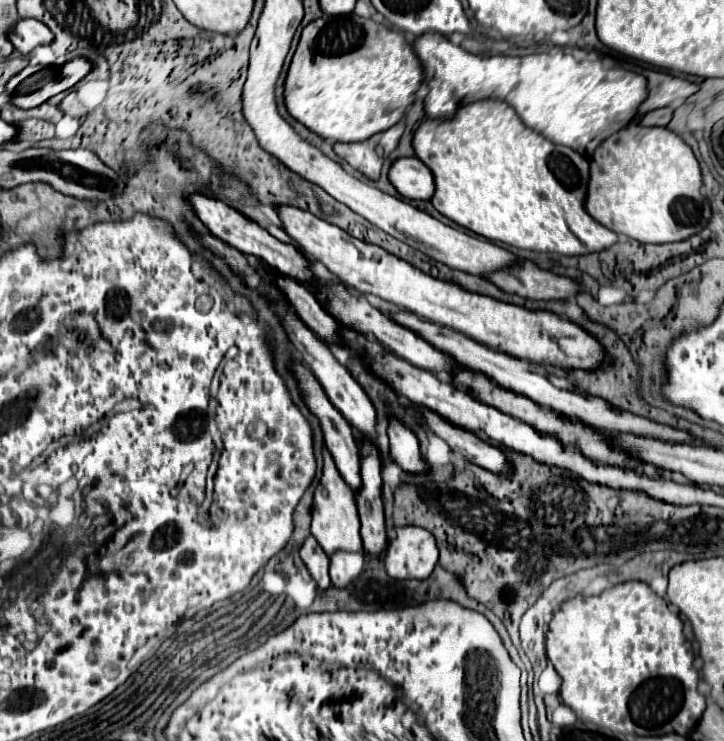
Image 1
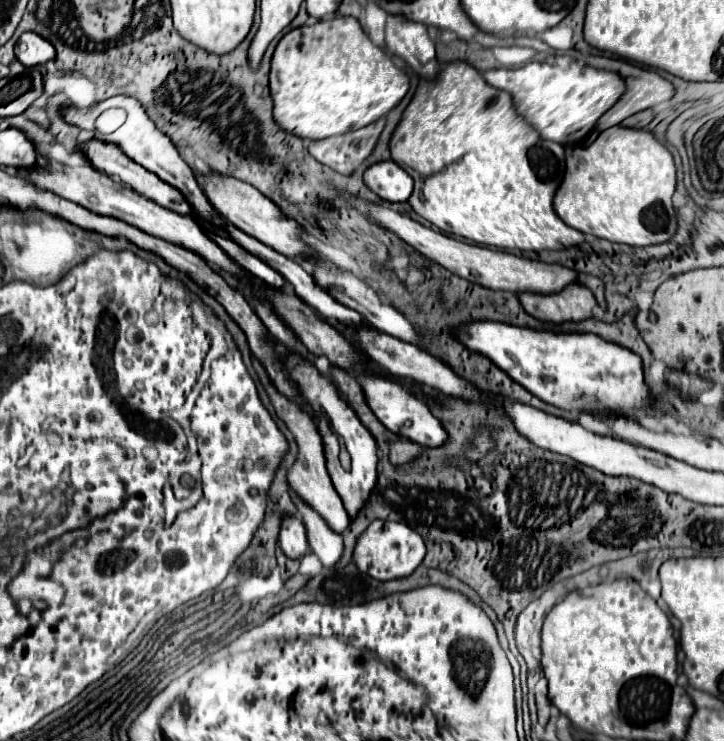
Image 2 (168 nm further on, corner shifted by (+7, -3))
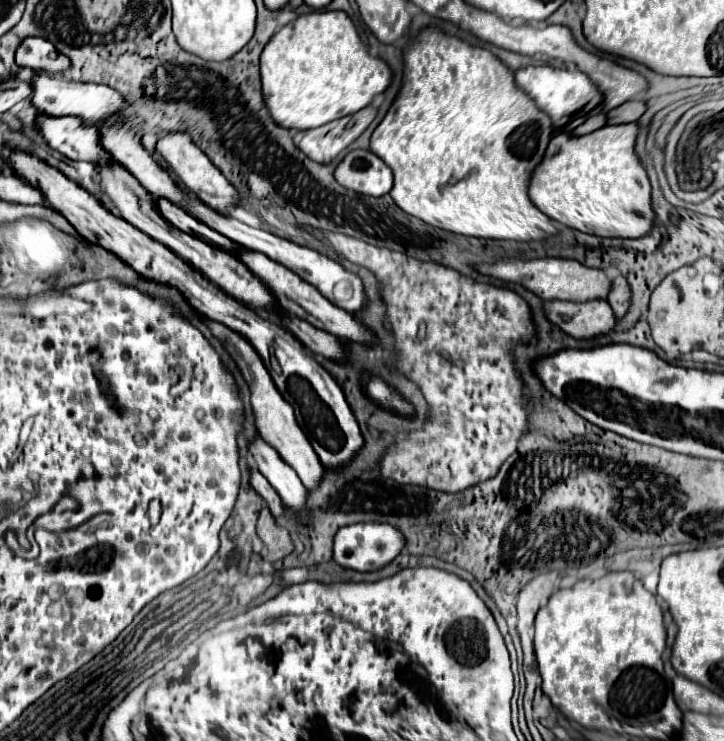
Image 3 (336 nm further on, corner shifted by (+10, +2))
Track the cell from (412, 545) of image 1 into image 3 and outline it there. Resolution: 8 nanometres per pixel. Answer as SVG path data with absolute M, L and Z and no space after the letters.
M356 523L348 527L340 527L334 539L332 555L336 563L354 571L376 571L382 565L390 563L404 547L402 533L388 523Z

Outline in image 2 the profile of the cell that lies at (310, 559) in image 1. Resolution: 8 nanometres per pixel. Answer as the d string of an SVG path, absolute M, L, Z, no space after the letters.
M287 516L283 520L281 534L279 534L279 546L283 548L285 556L293 558L293 560L301 560L303 556L311 554L303 520L299 520L295 516Z

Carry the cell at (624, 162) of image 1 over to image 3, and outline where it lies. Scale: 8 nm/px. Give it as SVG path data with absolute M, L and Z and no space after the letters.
M604 125L602 129L572 137L556 135L540 167L532 173L528 197L550 219L598 237L644 237L654 225L650 181L634 153L638 125Z

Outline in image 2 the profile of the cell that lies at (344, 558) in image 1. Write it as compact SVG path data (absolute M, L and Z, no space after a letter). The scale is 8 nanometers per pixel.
M293 492L291 496L297 504L297 516L303 520L307 528L307 540L313 554L321 560L323 568L333 568L343 556L343 538L335 534L331 528L327 528L325 520L321 520L311 508L307 508Z

